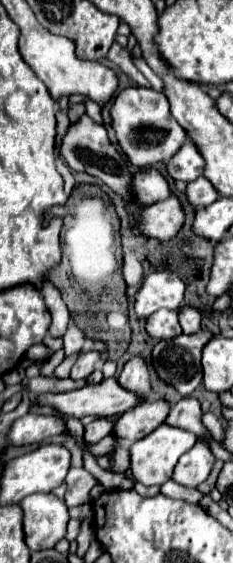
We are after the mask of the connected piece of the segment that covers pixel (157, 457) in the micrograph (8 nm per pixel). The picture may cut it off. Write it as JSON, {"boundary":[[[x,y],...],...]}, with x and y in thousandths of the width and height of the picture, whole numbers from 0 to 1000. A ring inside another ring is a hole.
{"boundary":[[[695,751],[678,762],[661,762],[644,773],[609,776],[601,783],[584,783],[558,794],[558,837],[567,837],[575,851],[627,865],[704,861],[712,854],[738,851],[738,840],[747,840],[747,829],[755,829],[773,808],[815,801],[833,787],[841,787],[833,769],[730,758],[721,751]]]}

